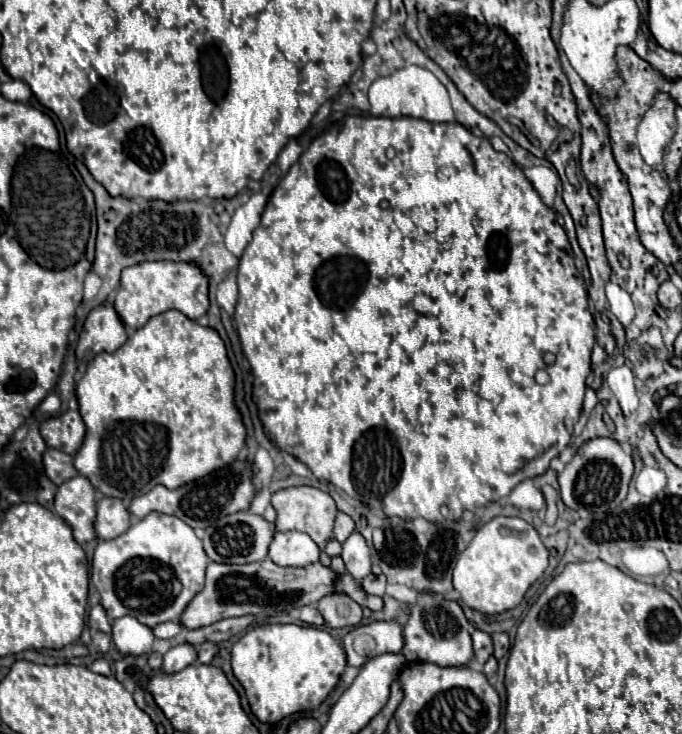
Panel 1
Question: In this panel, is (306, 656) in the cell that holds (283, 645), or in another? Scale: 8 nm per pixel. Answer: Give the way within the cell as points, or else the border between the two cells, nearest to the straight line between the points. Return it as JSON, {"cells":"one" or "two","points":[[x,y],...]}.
{"cells":"one","points":[[295,649]]}

